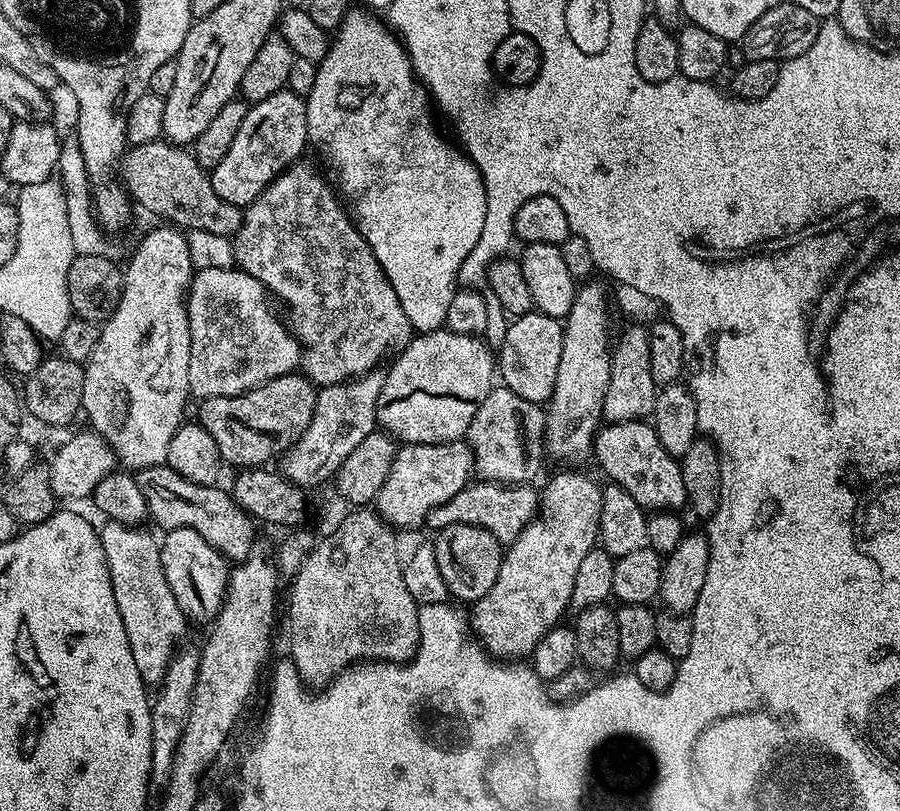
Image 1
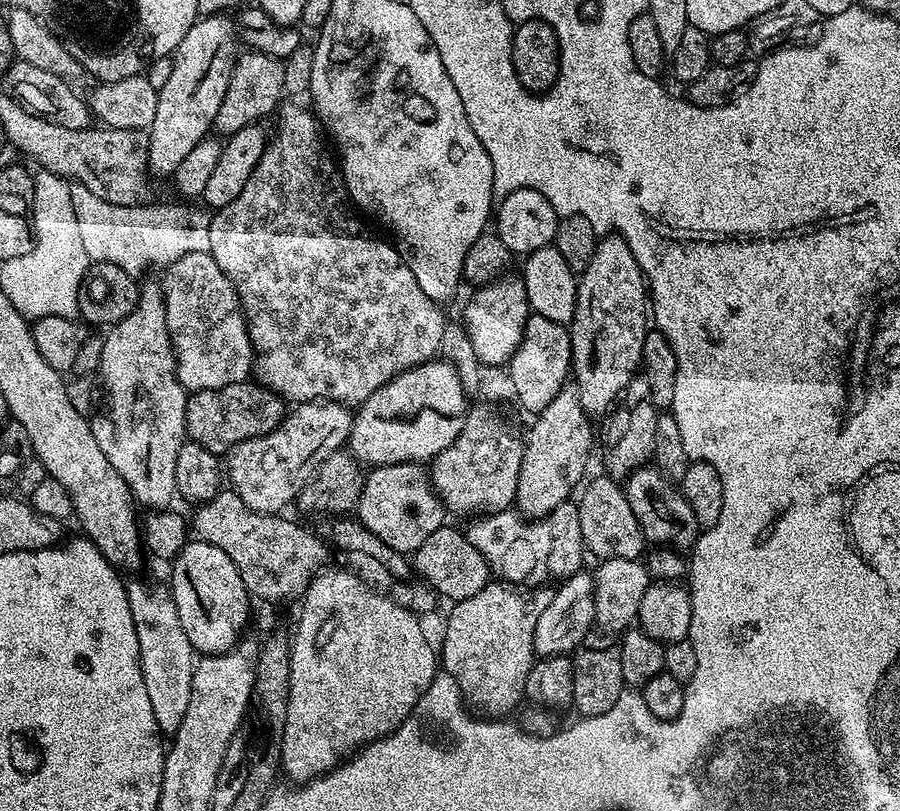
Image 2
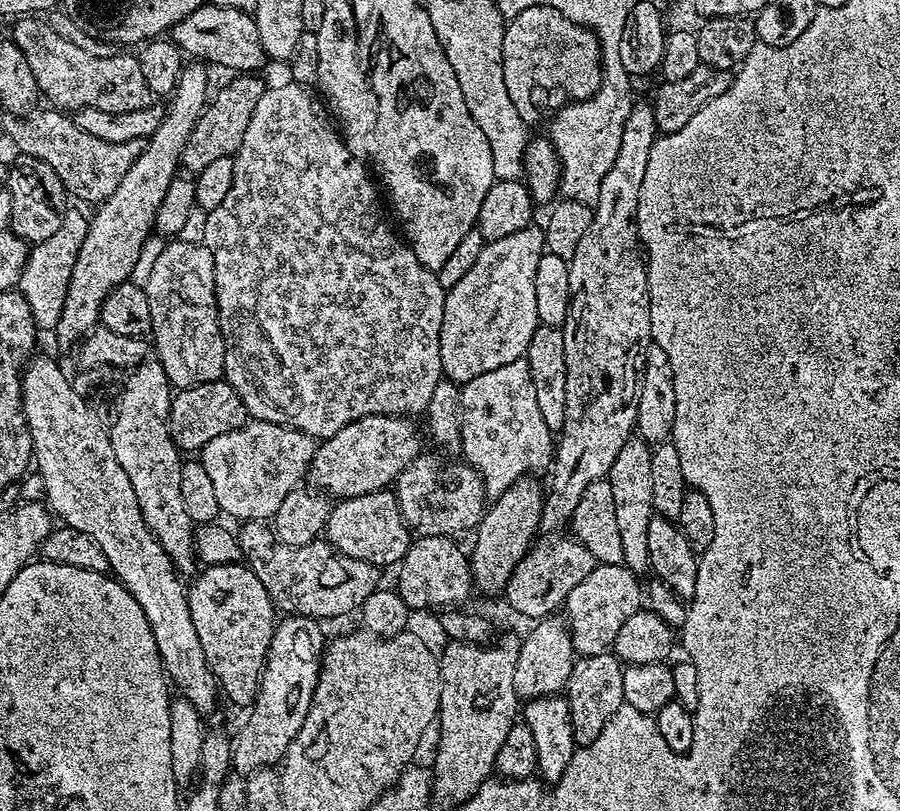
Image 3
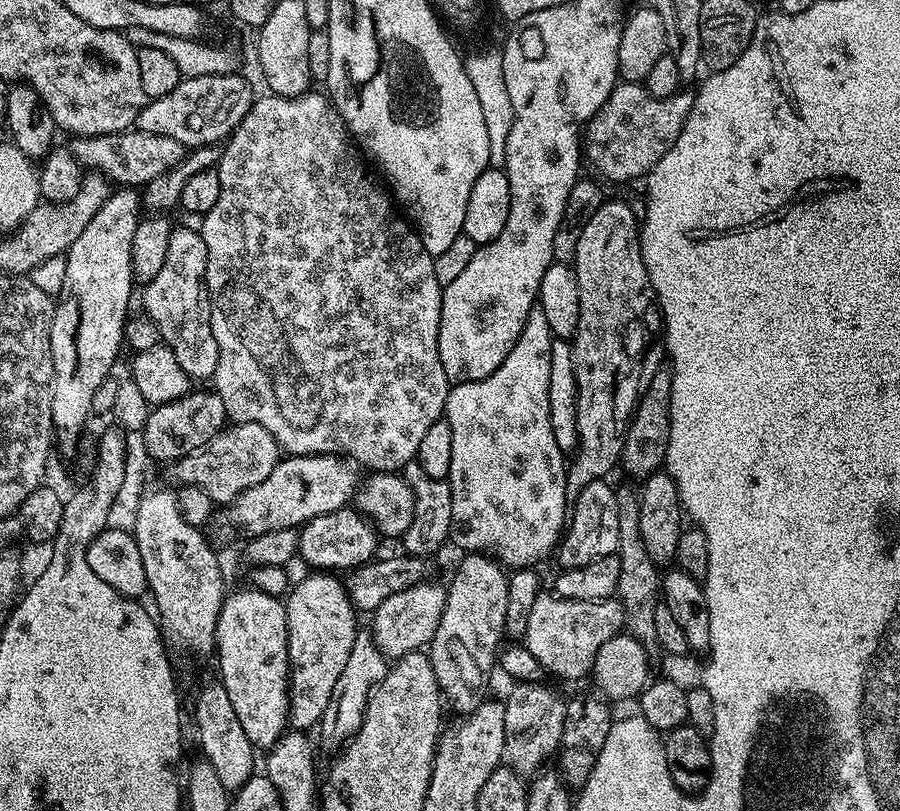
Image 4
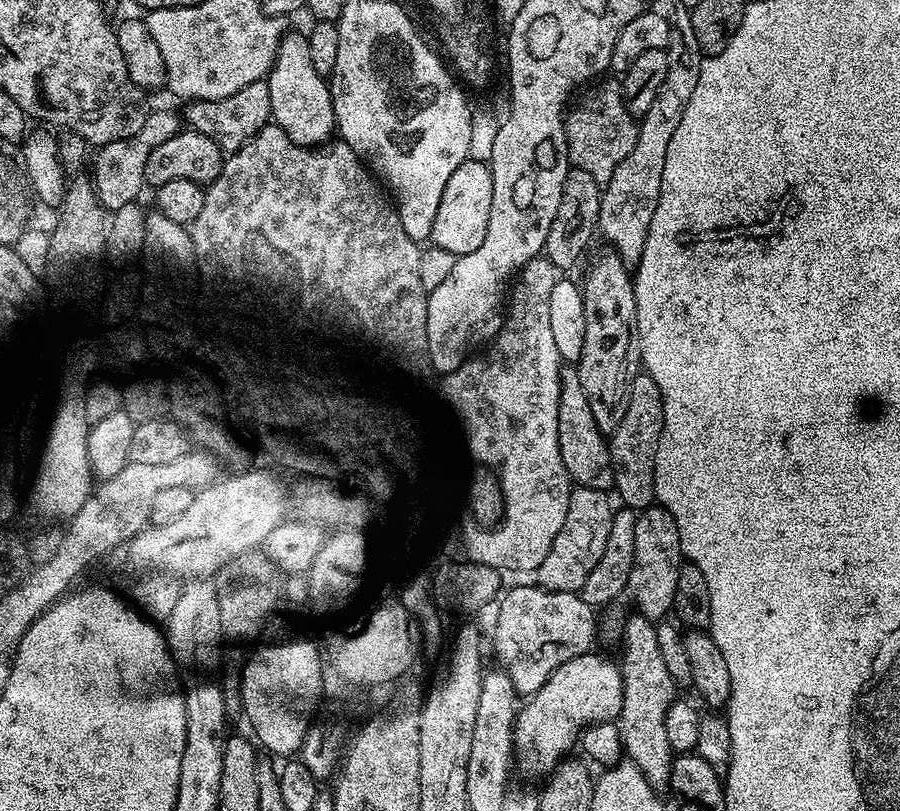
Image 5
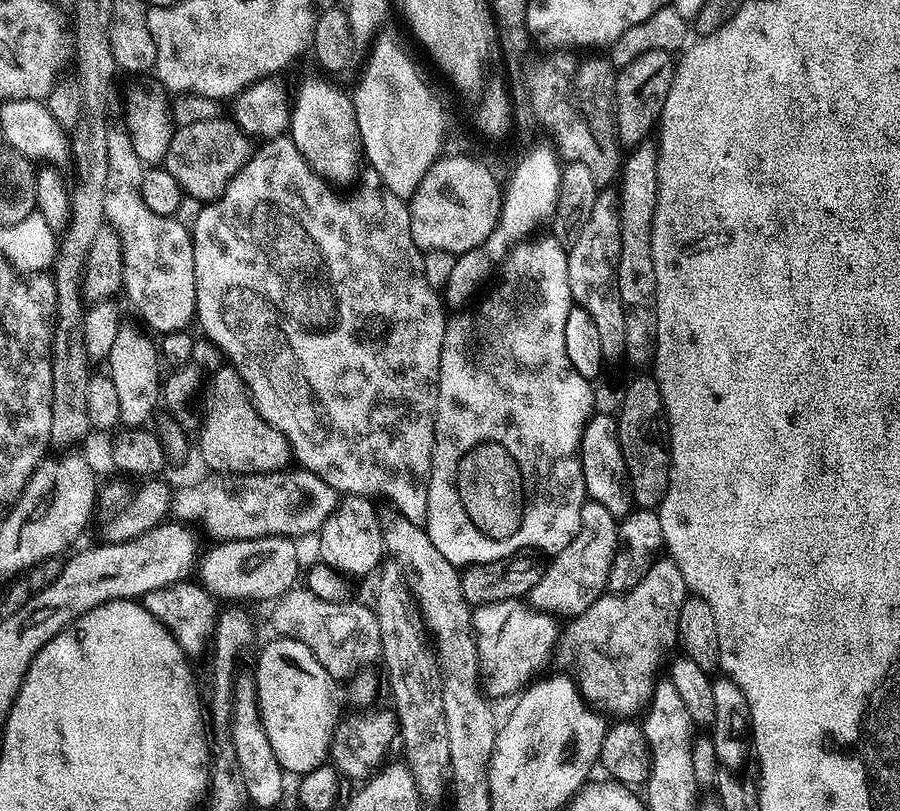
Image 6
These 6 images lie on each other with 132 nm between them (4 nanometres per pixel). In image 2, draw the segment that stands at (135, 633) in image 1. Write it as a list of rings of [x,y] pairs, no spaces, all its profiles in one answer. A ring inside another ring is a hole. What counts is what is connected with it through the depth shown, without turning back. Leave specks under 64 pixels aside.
[[[129,579],[126,587],[130,614],[134,614],[134,630],[138,630],[142,676],[156,725],[161,733],[174,734],[182,726],[186,708],[190,706],[190,686],[198,656],[190,646],[190,638],[186,638],[186,630],[182,630],[182,622],[178,622],[178,610],[167,583],[147,584],[144,580]]]

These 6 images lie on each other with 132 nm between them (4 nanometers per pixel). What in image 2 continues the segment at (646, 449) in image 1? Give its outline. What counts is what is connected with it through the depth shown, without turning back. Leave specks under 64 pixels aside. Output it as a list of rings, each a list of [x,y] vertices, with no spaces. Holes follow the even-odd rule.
[[[645,466],[635,468],[623,481],[622,487],[626,502],[630,502],[630,510],[634,510],[634,518],[638,518],[644,539],[649,545],[672,548],[681,554],[694,547],[698,535],[694,510],[690,510],[690,502],[686,502],[673,481],[667,480],[655,466]]]

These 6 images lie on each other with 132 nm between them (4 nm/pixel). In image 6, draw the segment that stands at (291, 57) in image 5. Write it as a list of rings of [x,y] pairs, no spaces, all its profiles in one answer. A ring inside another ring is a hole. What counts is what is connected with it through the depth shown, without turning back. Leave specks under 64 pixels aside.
[[[323,75],[320,76],[308,76],[305,78],[304,81],[301,82],[300,85],[297,86],[296,92],[294,88],[294,95],[291,97],[290,105],[292,107],[292,122],[290,125],[290,135],[292,137],[292,141],[294,142],[294,146],[298,146],[298,150],[302,154],[302,158],[306,158],[306,162],[308,165],[317,172],[318,175],[323,176],[326,180],[333,182],[335,185],[338,186],[346,186],[340,184],[349,184],[352,181],[357,179],[358,173],[361,171],[362,168],[362,149],[360,146],[360,135],[358,134],[358,122],[356,121],[356,115],[354,114],[354,106],[352,105],[352,97],[349,95],[347,91],[343,92],[342,89],[339,88],[336,84],[331,84],[328,79],[325,78]]]

